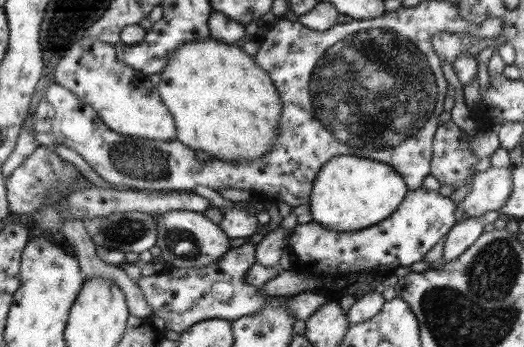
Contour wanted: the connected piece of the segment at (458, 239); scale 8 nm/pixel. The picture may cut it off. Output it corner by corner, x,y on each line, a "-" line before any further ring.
470,217
456,222
447,233
448,239
445,241
442,256
442,259
446,261
444,265
449,263
448,261
459,257
465,249
478,240
478,237
481,237
485,223
483,217

